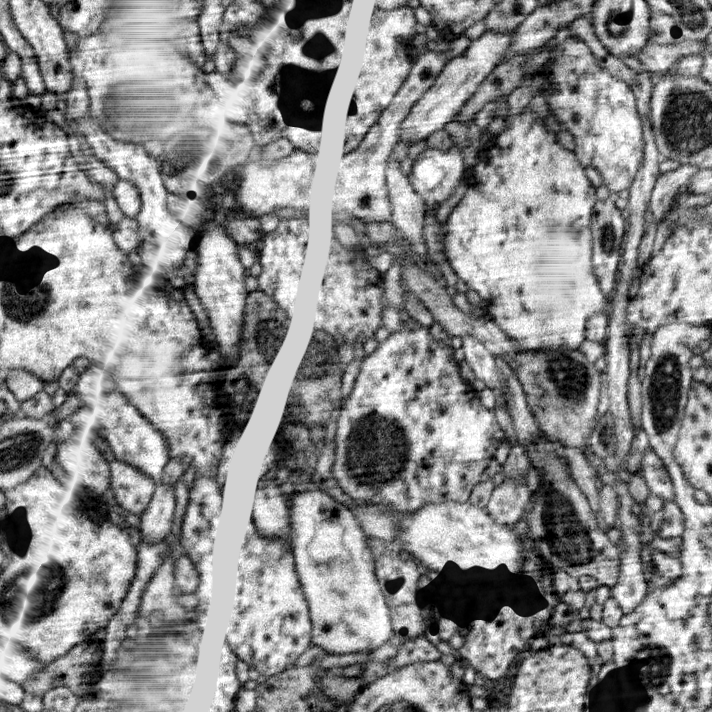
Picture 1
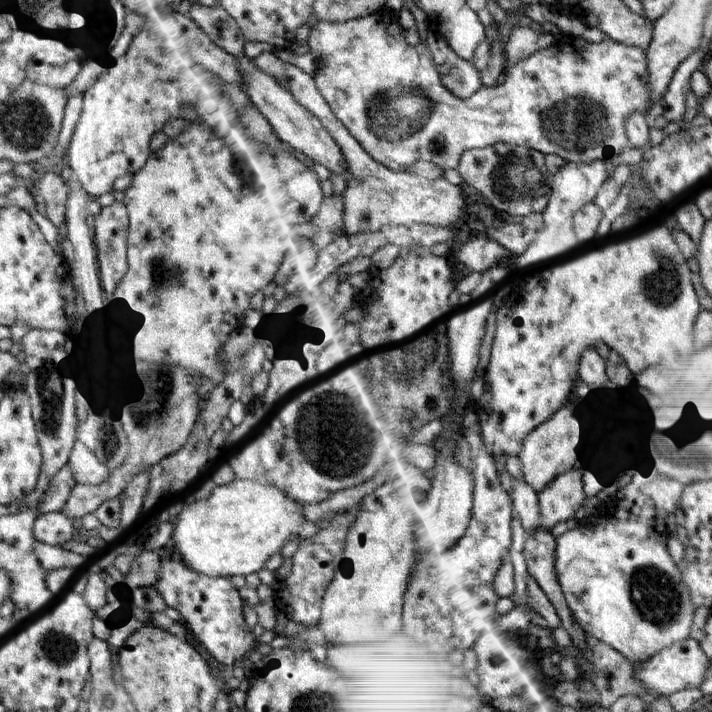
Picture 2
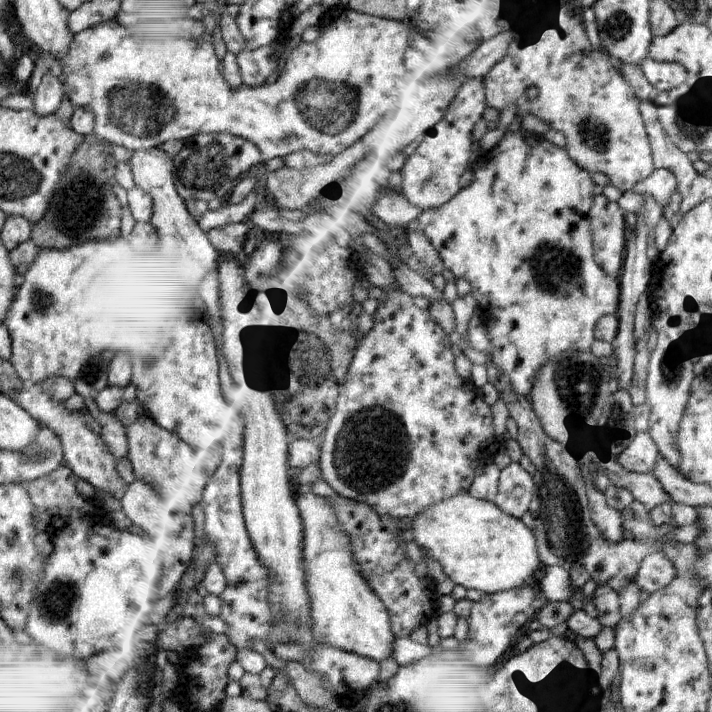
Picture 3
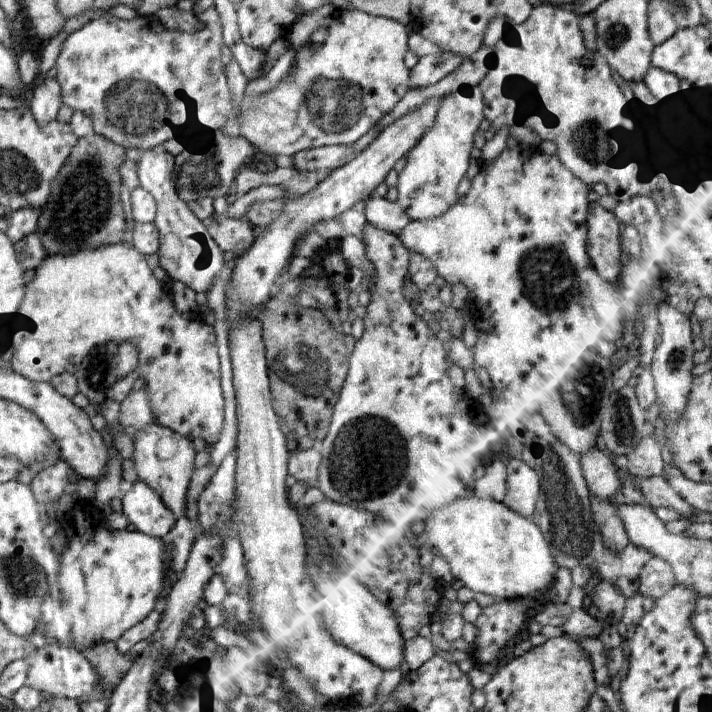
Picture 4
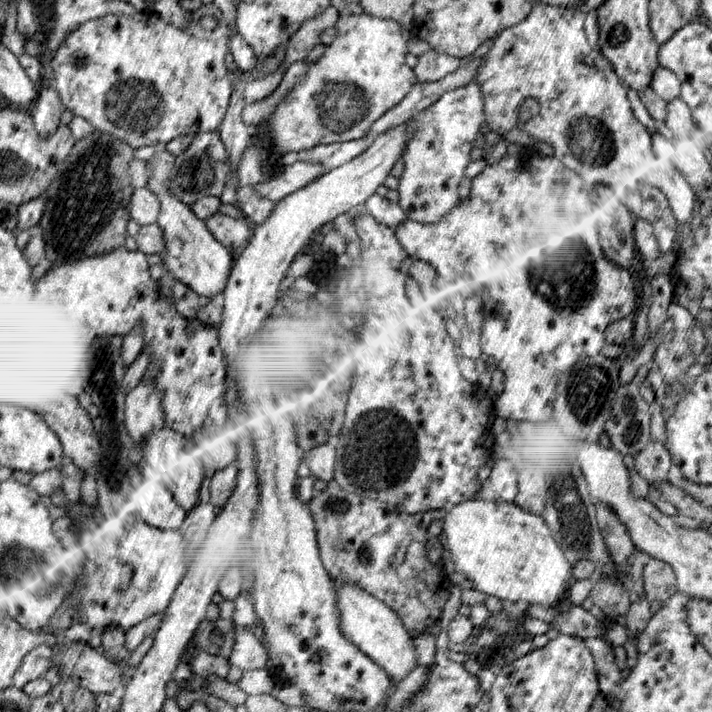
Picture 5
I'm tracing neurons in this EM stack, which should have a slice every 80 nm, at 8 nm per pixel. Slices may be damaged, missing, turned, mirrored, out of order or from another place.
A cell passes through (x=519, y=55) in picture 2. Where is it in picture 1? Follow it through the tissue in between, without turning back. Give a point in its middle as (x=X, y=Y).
(x=185, y=36)

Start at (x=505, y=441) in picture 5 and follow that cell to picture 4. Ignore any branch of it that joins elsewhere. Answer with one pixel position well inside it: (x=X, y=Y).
(x=523, y=486)

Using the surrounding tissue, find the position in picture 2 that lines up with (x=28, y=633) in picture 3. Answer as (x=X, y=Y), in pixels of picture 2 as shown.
(x=679, y=628)

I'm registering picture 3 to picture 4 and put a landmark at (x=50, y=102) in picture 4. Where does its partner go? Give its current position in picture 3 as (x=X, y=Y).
(x=51, y=103)

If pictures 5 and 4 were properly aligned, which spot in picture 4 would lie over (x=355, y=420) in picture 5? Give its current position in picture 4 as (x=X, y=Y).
(x=345, y=428)

